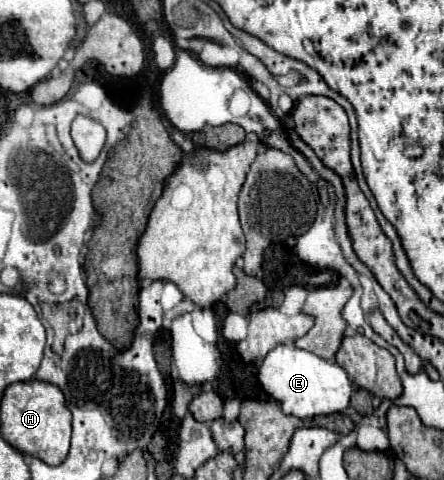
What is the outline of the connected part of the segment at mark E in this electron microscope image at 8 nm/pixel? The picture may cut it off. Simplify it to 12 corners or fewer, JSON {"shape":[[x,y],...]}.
{"shape":[[277,345],[259,383],[299,419],[345,411],[337,363]]}

